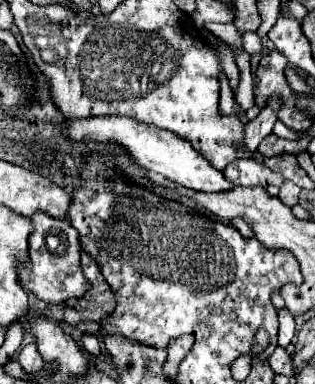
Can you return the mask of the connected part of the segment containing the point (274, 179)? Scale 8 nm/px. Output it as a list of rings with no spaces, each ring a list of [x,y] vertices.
[[[253,158],[245,160],[235,160],[231,162],[231,166],[227,166],[223,170],[225,178],[237,186],[281,186],[283,184],[283,176],[275,174],[273,170],[269,170],[265,164],[255,162]]]

